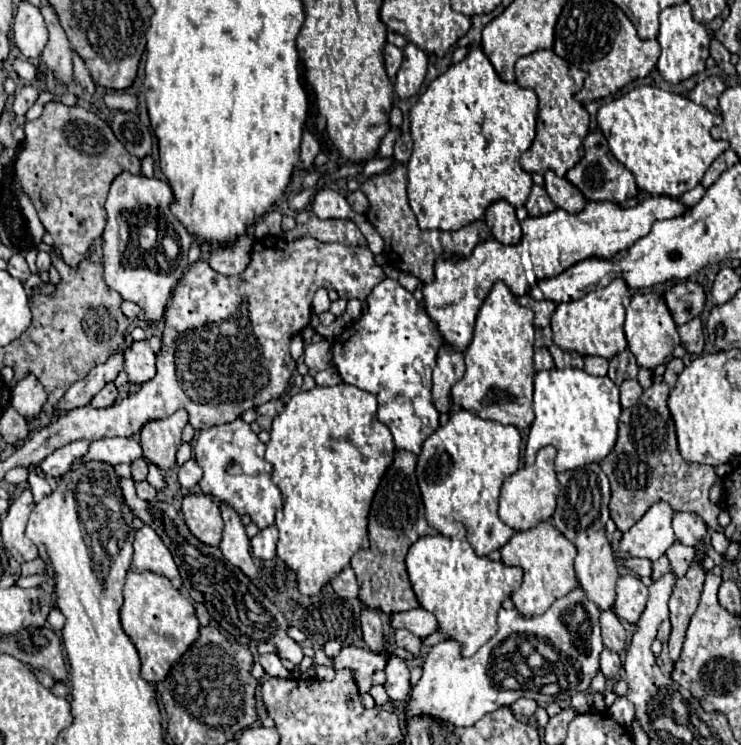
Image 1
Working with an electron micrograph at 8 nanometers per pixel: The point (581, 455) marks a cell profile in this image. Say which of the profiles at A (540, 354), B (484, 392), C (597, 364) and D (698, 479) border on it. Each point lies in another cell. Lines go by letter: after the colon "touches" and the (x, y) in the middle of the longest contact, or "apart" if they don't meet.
A: touches (547, 369)
B: touches (531, 400)
C: touches (593, 375)
D: touches (616, 437)

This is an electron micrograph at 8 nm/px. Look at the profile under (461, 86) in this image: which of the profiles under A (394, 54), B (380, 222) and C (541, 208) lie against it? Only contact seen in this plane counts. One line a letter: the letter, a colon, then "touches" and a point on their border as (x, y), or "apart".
A: apart
B: touches (416, 217)
C: touches (528, 195)

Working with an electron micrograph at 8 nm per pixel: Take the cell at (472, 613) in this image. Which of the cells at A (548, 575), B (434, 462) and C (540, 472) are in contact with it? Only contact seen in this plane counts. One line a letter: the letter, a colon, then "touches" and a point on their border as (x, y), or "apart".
A: touches (522, 574)
B: touches (469, 542)
C: apart

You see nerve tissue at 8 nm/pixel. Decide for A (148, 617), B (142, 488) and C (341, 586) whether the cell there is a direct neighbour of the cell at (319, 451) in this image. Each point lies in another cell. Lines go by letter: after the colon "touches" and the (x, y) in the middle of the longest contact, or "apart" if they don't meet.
A: apart
B: apart
C: touches (337, 574)

